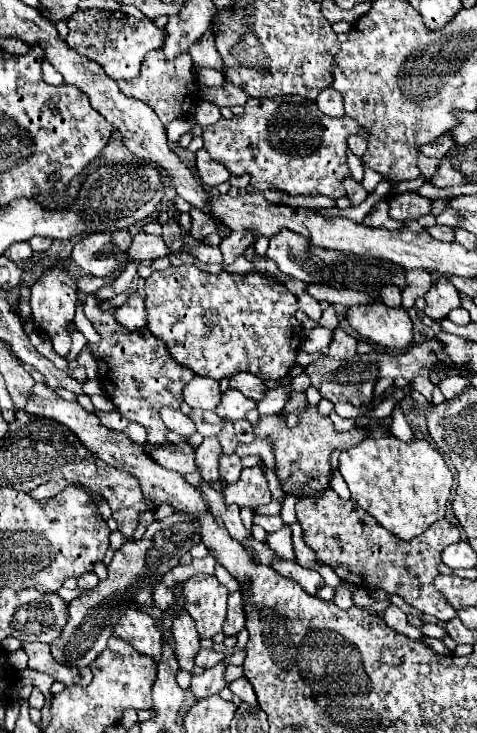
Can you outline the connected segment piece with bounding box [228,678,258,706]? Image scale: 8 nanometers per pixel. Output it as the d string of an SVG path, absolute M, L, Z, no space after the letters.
M238 678L238 680L230 682L228 688L230 688L236 696L240 696L246 704L250 704L250 706L256 706L256 704L258 704L256 694L254 694L254 688L252 688L252 684L250 684L246 678Z

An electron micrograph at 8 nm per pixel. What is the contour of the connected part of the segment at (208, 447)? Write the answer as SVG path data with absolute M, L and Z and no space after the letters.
M204 438L204 442L196 448L196 464L200 466L204 480L220 478L220 472L218 472L220 454L222 454L222 448L216 438Z

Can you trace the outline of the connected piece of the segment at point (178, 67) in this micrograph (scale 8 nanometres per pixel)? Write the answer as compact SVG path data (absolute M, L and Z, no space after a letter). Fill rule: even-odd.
M158 48L158 50L148 52L148 56L142 62L140 74L136 78L132 78L132 80L118 80L118 86L120 86L122 94L146 102L158 114L162 124L166 126L174 118L188 116L192 104L198 98L198 86L196 86L196 78L194 78L192 70L194 70L194 62L192 62L188 52L182 52L180 56L168 60L164 56L162 48Z

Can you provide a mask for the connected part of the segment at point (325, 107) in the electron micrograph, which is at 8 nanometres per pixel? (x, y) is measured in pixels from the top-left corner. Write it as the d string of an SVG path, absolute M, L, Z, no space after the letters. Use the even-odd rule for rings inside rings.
M322 90L320 96L316 98L318 108L328 114L328 116L344 116L344 104L342 104L342 96L336 90Z

